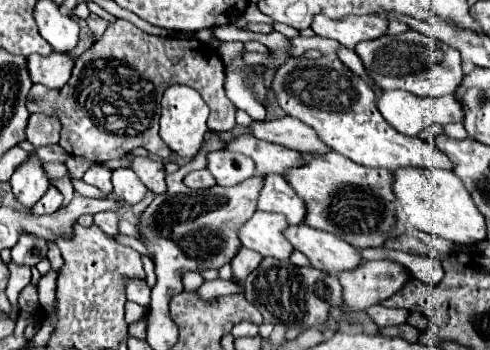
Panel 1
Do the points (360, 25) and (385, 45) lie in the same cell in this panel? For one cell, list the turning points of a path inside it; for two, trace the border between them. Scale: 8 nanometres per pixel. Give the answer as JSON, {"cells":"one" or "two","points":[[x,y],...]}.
{"cells":"two","points":[[354,49],[360,42],[366,40],[373,40],[374,38],[379,38],[380,36],[383,36],[387,33]]}

